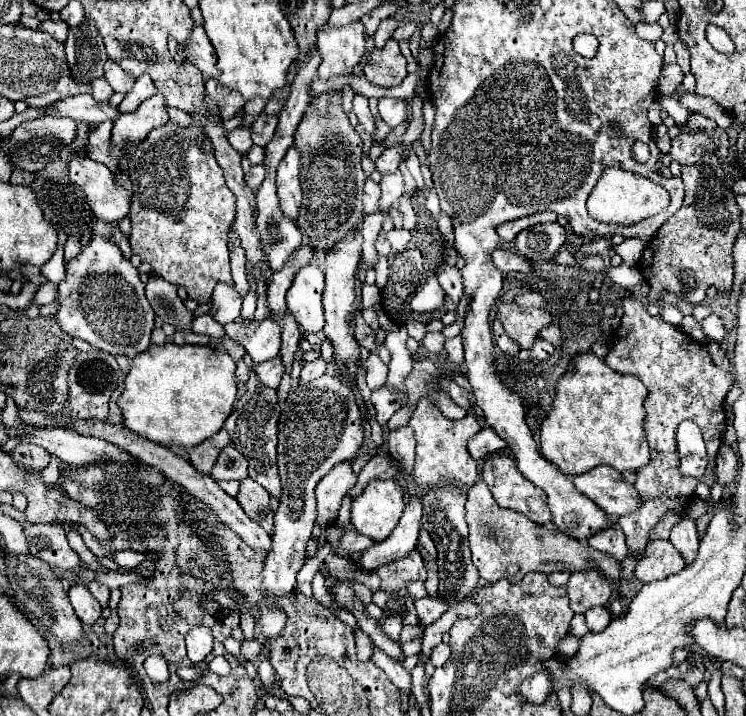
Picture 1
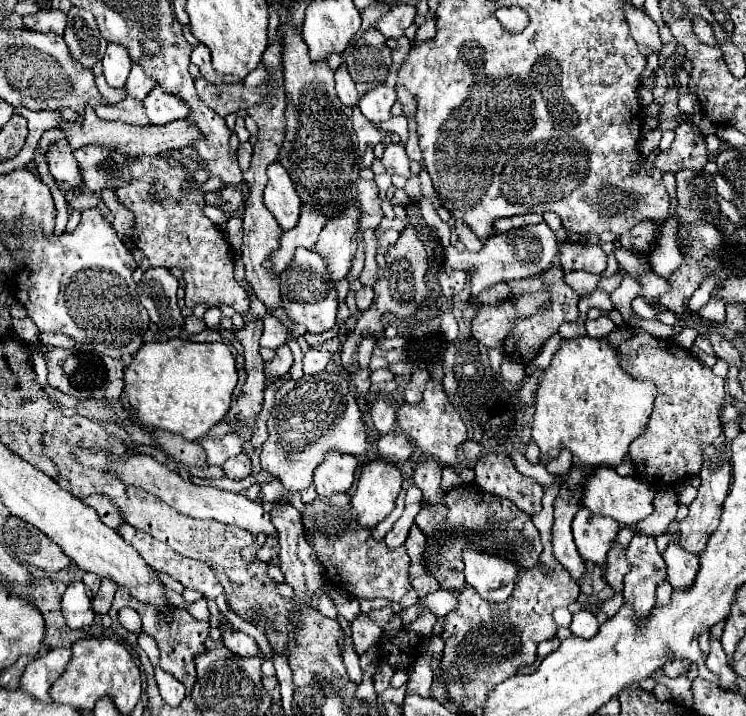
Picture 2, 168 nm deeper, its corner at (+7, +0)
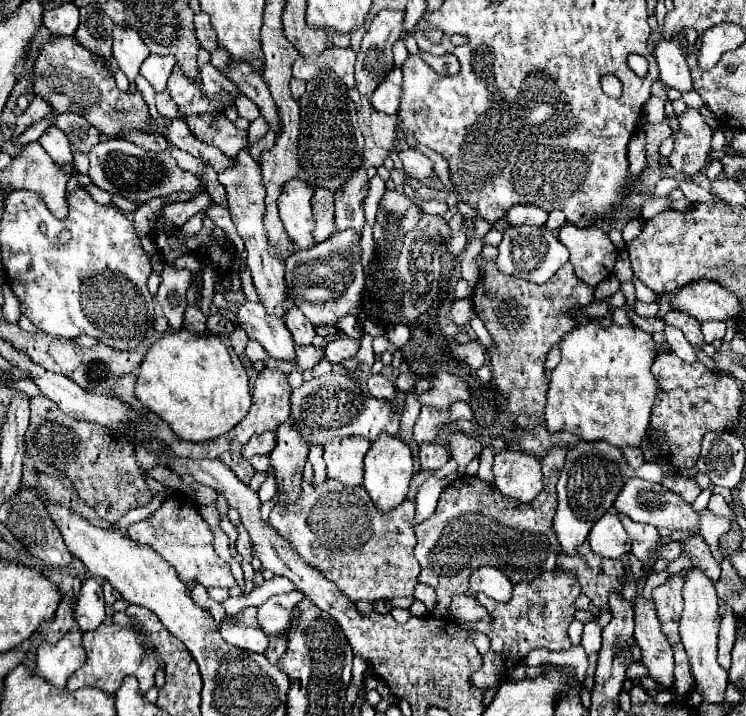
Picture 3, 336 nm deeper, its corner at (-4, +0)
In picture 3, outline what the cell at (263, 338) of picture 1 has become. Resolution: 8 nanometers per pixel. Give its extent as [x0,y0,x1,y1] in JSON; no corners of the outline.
[283,308,315,346]

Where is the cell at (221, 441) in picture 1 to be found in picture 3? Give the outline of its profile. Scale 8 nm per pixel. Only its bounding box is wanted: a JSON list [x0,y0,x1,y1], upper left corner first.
[241,432,275,458]

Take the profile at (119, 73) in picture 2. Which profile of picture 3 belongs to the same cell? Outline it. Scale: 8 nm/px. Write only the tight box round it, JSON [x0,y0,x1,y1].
[113,28,149,84]

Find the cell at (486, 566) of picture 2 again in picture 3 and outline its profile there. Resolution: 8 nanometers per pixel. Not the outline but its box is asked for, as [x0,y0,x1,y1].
[471,566,513,602]

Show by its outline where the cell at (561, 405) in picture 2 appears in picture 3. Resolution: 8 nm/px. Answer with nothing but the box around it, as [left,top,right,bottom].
[545,322,659,448]

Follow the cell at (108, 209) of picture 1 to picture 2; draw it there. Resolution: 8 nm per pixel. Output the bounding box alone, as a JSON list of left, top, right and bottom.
[46,140,84,188]

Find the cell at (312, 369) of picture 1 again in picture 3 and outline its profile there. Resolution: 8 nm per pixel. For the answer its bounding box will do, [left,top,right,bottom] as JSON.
[325,336,359,364]

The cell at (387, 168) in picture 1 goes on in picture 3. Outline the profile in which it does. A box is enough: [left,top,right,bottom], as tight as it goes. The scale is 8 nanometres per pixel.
[399,148,433,180]

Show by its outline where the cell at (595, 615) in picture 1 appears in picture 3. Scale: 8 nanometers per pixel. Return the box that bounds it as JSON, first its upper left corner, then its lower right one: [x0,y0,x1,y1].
[581,620,601,654]

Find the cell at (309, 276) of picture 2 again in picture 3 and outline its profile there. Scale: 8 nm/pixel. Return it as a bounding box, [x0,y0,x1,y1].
[285,232,365,326]

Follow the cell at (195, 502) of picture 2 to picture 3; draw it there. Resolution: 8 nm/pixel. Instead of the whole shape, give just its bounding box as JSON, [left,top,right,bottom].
[269,480,419,602]

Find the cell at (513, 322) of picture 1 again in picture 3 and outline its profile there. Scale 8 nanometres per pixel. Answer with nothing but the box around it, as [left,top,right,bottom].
[455,342,485,368]

